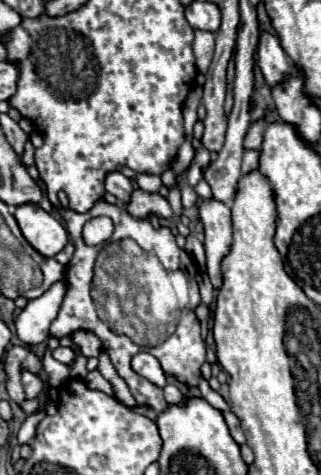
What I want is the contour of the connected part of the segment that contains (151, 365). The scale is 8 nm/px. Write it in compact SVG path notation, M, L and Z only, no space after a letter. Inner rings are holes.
M139 352L132 358L131 367L137 374L141 374L149 382L153 382L155 386L159 386L159 388L167 386L167 374L163 372L159 360L153 354Z

